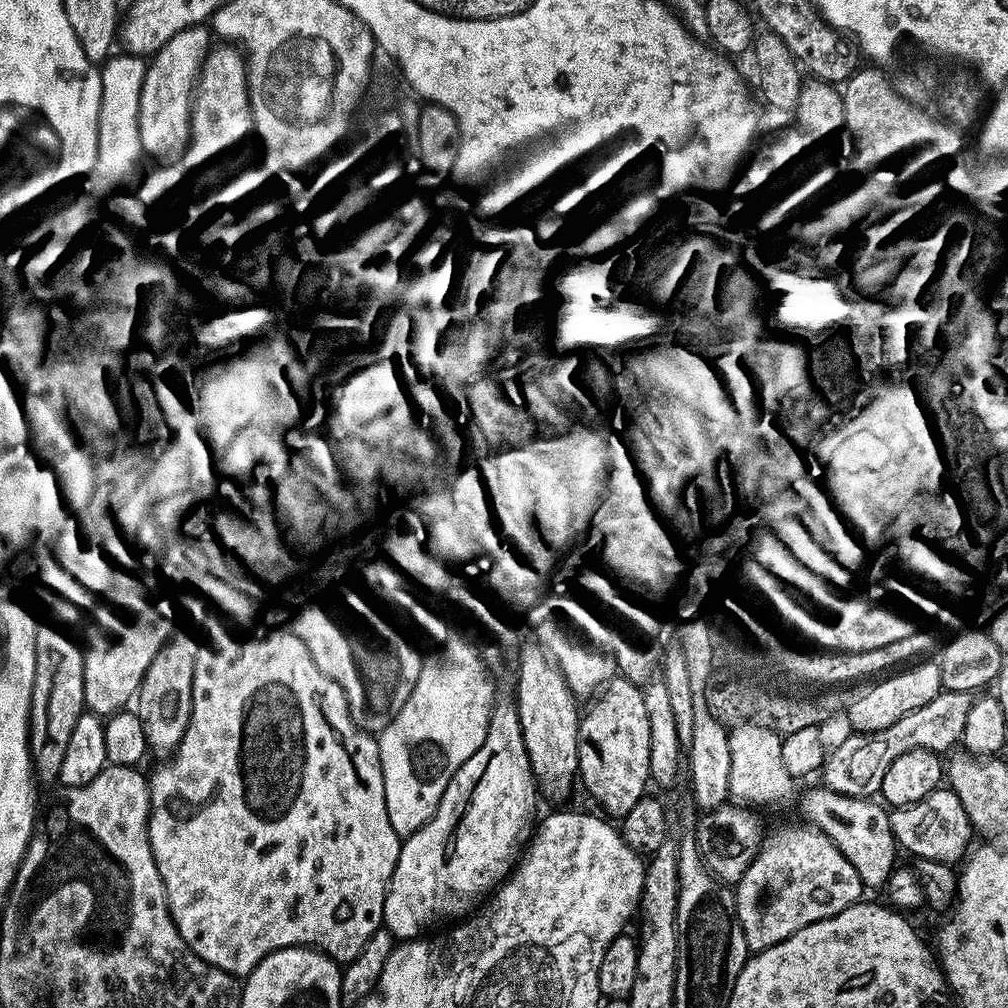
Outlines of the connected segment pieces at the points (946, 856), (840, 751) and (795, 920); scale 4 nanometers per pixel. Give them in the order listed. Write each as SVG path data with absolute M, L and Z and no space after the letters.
M947 786L932 791L921 802L893 809L889 818L897 845L921 860L957 863L965 857L971 845L970 840L974 837L972 823L961 799Z
M942 690L934 698L930 698L926 706L918 706L918 710L910 710L910 714L898 718L894 726L886 726L886 730L848 734L848 737L833 752L831 749L827 753L822 769L823 787L847 796L875 797L880 791L886 770L890 770L894 758L906 754L906 750L921 748L944 754L956 748L961 743L966 730L966 716L970 714L973 699L973 693L970 692Z
M807 822L799 823L769 831L760 846L760 851L748 863L739 884L735 885L736 909L742 922L742 930L746 934L749 953L766 950L790 938L790 934L798 934L798 930L846 910L846 906L859 904L863 897L860 895L865 895L866 889L858 878L858 870L850 866L842 850L838 850L838 846L834 846L834 842L830 842L830 838L822 830Z

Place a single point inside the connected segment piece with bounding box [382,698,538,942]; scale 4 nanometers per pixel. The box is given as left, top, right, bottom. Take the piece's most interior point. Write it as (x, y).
(464, 851)

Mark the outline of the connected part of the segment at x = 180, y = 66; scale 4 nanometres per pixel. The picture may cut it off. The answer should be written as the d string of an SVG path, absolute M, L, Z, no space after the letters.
M204 24L179 31L149 59L145 67L139 92L139 142L141 151L154 158L155 163L175 165L183 159L188 148L192 94L200 68L212 48L210 38L211 29Z

